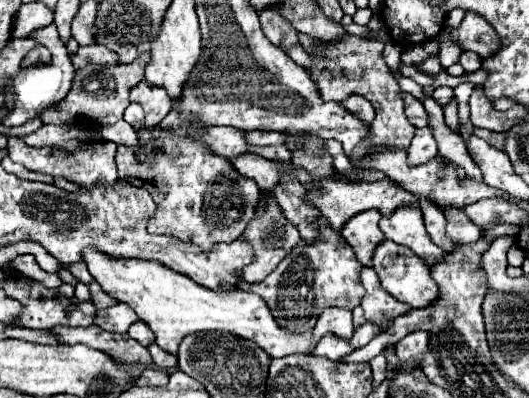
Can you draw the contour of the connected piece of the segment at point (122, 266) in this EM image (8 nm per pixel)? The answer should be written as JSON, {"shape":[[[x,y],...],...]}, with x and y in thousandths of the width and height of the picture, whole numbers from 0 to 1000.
{"shape":[[[178,623],[159,633],[159,658],[178,693],[178,704],[193,719],[197,734],[223,749],[227,759],[242,764],[265,804],[272,804],[295,844],[295,864],[333,889],[336,869],[348,844],[374,839],[374,834],[435,834],[454,849],[476,854],[491,869],[510,899],[529,899],[541,889],[590,889],[590,894],[616,894],[628,910],[643,910],[650,894],[665,889],[669,874],[662,854],[639,849],[631,839],[612,839],[594,864],[594,834],[548,834],[533,824],[522,799],[514,794],[503,759],[480,739],[461,729],[420,729],[405,734],[359,704],[355,693],[329,683],[291,653],[234,653],[234,648],[208,648]]]}

